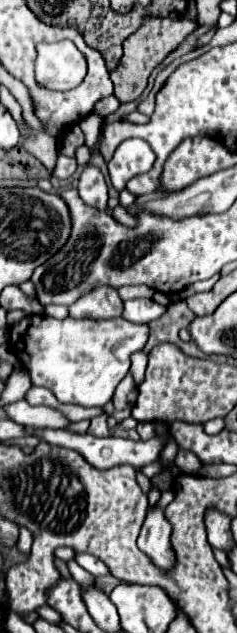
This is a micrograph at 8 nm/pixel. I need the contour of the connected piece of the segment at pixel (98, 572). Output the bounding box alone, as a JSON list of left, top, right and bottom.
[75,552,109,576]

